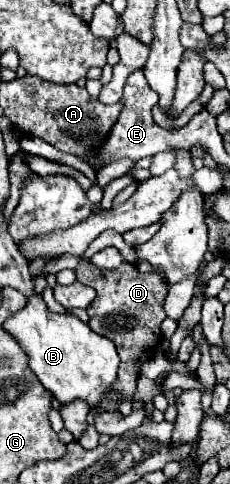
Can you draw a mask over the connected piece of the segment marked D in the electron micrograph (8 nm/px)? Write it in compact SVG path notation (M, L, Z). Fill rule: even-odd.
M87 261L75 267L75 275L79 283L85 283L97 291L97 297L87 307L89 327L95 333L113 341L121 357L119 373L111 389L115 389L115 395L131 397L135 393L141 365L155 355L157 349L151 347L153 345L157 347L161 341L161 323L165 319L163 301L165 301L167 285L159 279L157 273L153 271L141 273L133 263L123 263L119 265L119 269L95 269L95 265Z

